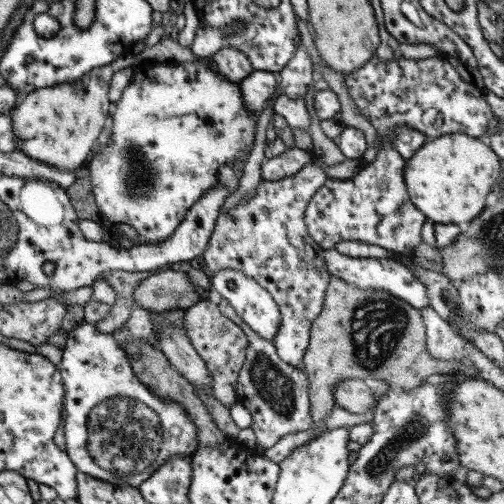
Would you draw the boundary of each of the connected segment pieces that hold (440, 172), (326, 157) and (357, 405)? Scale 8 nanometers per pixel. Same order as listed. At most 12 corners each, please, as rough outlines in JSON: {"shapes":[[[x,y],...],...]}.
{"shapes":[[[445,134],[404,160],[405,190],[432,223],[473,220],[499,157]],[[313,84],[303,96],[311,118],[308,128],[311,150],[327,166],[341,163],[345,156],[334,140],[320,129],[320,120],[313,110]],[[363,379],[333,385],[335,405],[353,414],[367,411],[372,390]]]}

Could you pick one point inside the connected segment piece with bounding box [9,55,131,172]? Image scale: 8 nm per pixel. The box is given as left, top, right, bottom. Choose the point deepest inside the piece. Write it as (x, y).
(57, 126)

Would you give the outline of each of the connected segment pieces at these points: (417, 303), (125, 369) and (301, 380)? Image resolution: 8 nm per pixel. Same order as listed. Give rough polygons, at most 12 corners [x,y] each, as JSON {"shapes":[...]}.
{"shapes":[[[324,250],[332,277],[385,290],[416,309],[429,304],[413,270],[394,259]],[[84,320],[57,365],[65,453],[139,487],[197,428]],[[225,299],[248,343],[235,388],[266,449],[312,422],[303,368],[284,363]]]}

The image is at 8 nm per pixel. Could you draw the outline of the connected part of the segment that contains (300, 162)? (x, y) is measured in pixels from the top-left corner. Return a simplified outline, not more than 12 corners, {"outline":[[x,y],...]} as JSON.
{"outline":[[286,148],[261,161],[263,181],[294,175],[309,161],[310,150]]}

